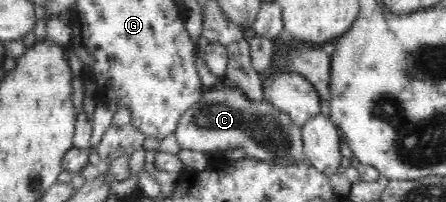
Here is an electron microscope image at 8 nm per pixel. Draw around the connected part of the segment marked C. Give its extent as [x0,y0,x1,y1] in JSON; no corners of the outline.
[174,87,303,164]

